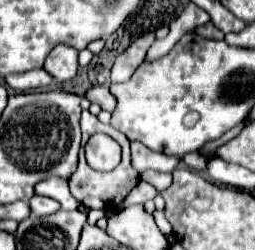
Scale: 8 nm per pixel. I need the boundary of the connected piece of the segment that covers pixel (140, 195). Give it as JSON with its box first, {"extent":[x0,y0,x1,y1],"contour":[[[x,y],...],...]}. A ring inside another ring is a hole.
{"extent":[123,181,159,205],"contour":[[[139,181],[139,185],[127,195],[127,199],[125,199],[125,203],[123,205],[133,205],[133,203],[147,203],[147,201],[153,201],[155,197],[159,195],[159,191],[153,187],[153,185],[149,185],[149,183],[145,183],[145,181]]]}

